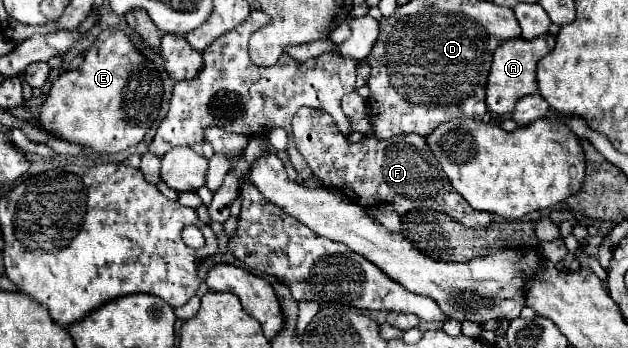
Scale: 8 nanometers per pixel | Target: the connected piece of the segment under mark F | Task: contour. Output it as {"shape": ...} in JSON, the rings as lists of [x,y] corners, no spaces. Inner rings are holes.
{"shape":[[[303,107],[293,117],[293,137],[299,153],[307,159],[315,177],[325,185],[341,189],[349,199],[361,207],[373,207],[389,203],[399,215],[413,209],[435,209],[447,213],[451,219],[465,227],[487,227],[493,221],[491,213],[475,211],[455,193],[445,177],[439,161],[429,151],[421,135],[395,135],[391,139],[365,139],[349,143],[333,123],[333,117],[325,111]]]}

